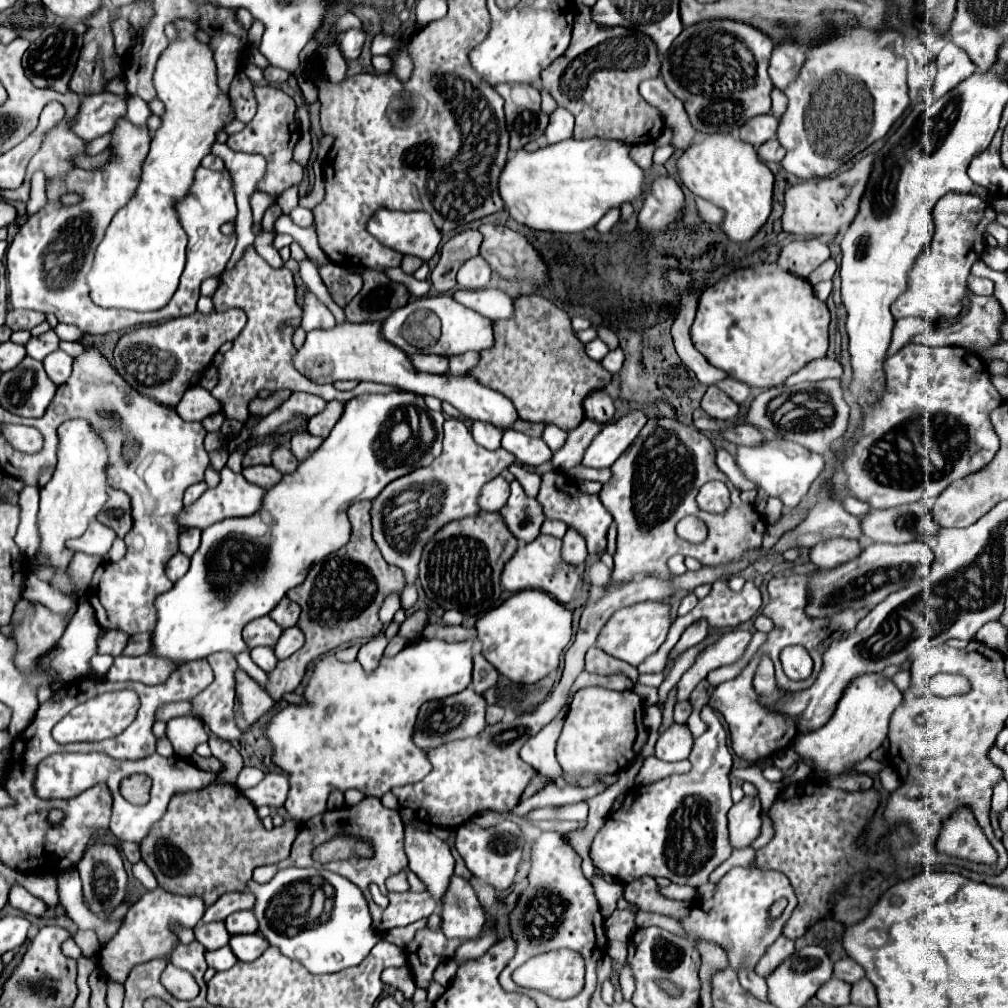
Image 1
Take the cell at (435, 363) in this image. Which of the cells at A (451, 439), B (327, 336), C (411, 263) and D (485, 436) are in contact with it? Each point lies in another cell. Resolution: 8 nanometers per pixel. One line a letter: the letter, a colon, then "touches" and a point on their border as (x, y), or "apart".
A: apart
B: touches (422, 370)
C: apart
D: apart

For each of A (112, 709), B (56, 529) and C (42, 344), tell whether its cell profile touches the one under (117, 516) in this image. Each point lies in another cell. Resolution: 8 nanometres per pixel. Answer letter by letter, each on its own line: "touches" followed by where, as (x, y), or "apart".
A: apart
B: touches (104, 504)
C: apart

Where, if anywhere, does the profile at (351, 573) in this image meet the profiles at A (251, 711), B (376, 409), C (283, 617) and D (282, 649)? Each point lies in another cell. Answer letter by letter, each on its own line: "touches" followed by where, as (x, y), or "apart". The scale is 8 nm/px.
A: touches (269, 694)
B: touches (336, 550)
C: touches (298, 605)
D: touches (297, 649)

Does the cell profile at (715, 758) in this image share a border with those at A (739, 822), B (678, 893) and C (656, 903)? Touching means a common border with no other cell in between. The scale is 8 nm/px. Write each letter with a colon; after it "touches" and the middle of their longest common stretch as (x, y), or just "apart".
A: touches (727, 827)
B: touches (684, 884)
C: touches (640, 877)

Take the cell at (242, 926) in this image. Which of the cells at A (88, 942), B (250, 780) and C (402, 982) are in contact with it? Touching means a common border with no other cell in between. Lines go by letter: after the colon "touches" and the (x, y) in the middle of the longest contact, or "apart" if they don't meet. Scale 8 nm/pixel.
A: apart
B: apart
C: apart

